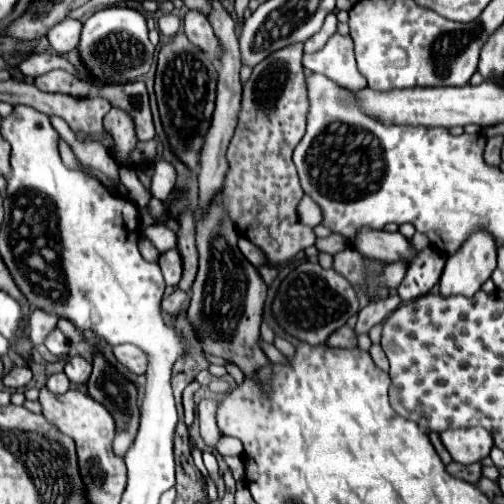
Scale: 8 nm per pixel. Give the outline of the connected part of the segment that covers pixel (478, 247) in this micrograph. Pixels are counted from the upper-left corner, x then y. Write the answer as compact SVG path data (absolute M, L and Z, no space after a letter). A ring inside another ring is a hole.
M475 232L447 258L439 280L439 296L473 296L489 280L497 266L497 246L487 232Z

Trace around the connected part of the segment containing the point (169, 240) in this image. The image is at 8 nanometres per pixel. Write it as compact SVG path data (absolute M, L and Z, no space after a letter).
M147 226L143 234L159 248L159 252L171 250L171 248L175 248L175 244L177 244L175 232L169 230L167 226Z

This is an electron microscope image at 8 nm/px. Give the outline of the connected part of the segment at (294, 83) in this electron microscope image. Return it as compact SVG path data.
M303 44L277 50L259 62L251 78L243 84L239 122L227 150L227 176L221 206L237 226L239 234L263 250L267 264L279 266L295 258L301 250L315 246L311 226L299 222L297 206L303 198L291 154L305 134L307 88L303 74Z

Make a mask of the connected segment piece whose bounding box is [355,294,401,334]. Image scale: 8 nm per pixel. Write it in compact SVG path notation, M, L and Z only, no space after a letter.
M389 294L387 298L381 298L377 302L369 302L365 308L361 308L359 312L359 320L357 320L357 326L355 326L355 332L361 334L361 332L369 332L375 324L383 322L391 312L395 312L399 308L401 300L397 294Z

